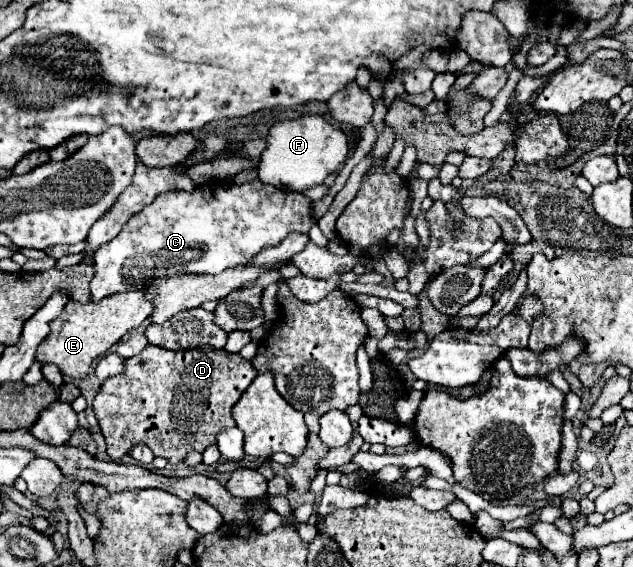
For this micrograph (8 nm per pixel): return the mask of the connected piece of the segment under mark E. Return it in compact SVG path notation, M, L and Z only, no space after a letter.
M148 286L142 290L132 292L120 292L114 296L108 296L100 302L76 302L70 300L64 306L64 312L52 320L50 334L46 336L44 344L40 344L36 352L38 362L54 362L62 374L68 374L72 378L84 378L90 372L92 362L102 356L110 346L114 346L124 334L138 328L150 314L152 314L152 300L148 298Z

